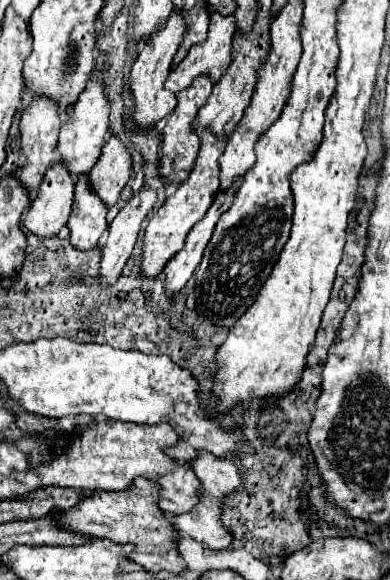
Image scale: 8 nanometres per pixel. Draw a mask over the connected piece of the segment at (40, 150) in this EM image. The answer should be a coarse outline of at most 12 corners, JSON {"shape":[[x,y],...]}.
{"shape":[[34,98],[20,120],[26,162],[18,180],[36,190],[56,160],[62,120],[48,98]]}

